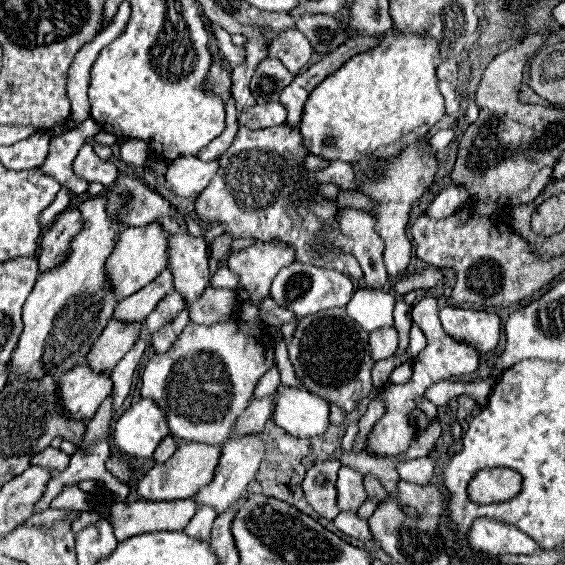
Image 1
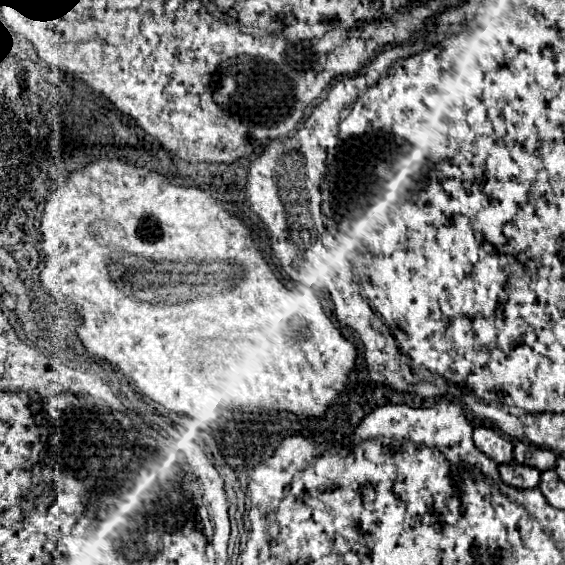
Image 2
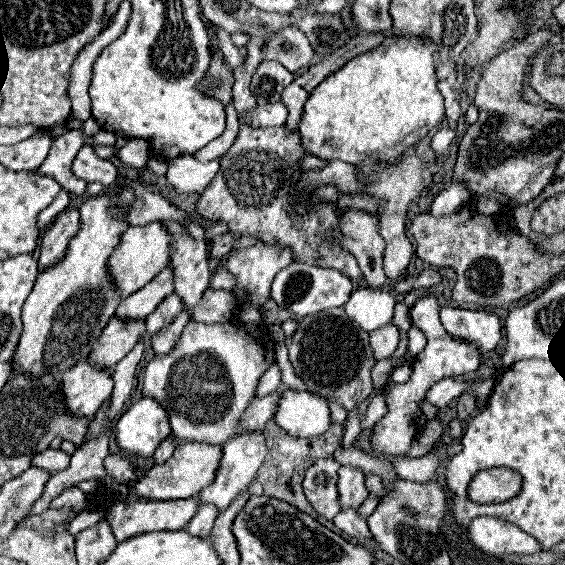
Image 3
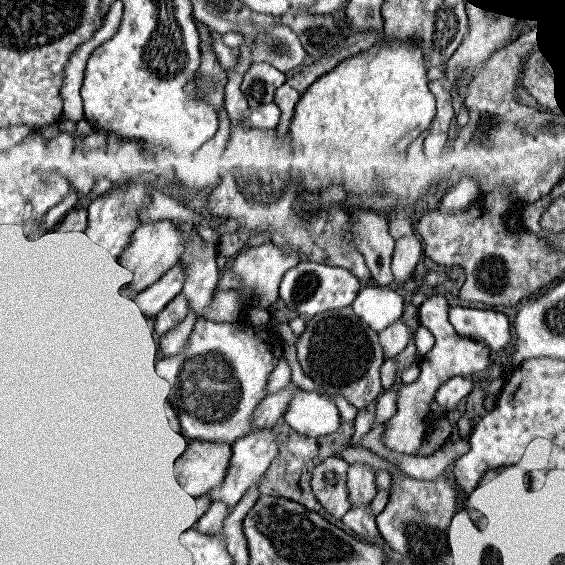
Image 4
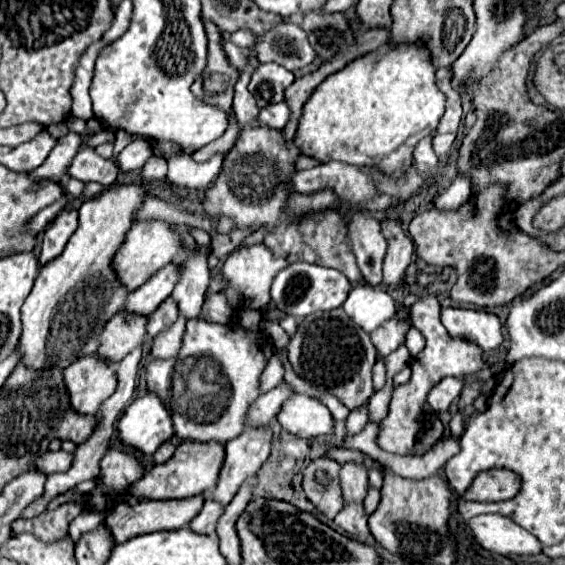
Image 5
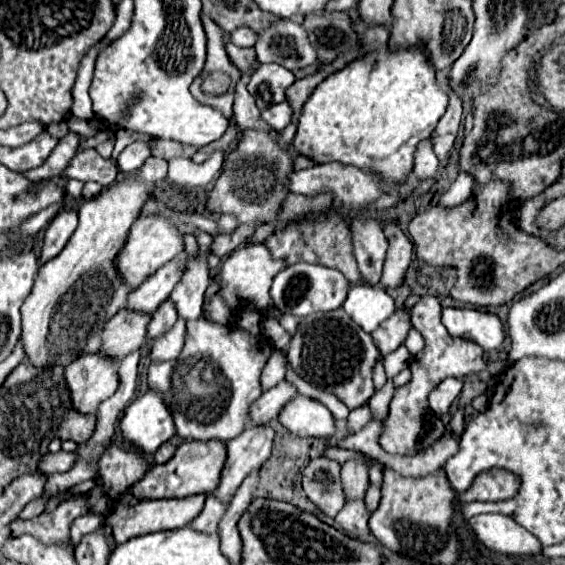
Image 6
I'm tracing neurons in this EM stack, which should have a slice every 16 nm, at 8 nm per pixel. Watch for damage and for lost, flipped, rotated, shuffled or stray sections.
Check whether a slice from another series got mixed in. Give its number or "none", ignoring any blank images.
2

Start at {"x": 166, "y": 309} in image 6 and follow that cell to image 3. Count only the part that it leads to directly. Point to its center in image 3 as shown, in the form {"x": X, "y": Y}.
{"x": 167, "y": 311}

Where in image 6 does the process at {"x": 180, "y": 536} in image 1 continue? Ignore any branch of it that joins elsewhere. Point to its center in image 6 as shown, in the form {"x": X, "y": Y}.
{"x": 188, "y": 564}

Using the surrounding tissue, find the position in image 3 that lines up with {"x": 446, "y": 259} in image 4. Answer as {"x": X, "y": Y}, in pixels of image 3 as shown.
{"x": 437, "y": 260}

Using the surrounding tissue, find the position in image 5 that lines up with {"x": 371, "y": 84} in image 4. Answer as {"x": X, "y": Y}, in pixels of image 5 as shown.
{"x": 380, "y": 83}

